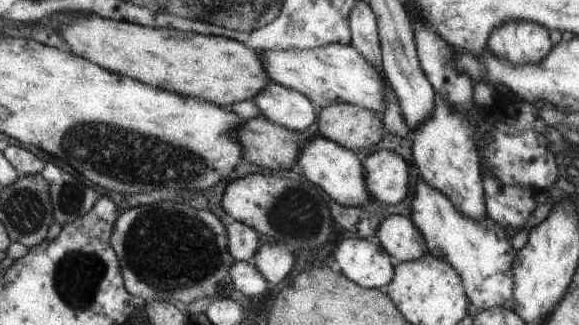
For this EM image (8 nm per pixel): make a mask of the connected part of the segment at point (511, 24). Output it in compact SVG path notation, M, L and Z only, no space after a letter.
M507 20L493 28L486 48L513 65L537 63L552 49L547 28L527 20Z

